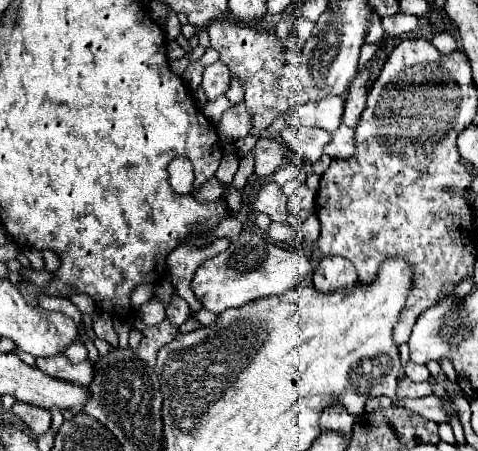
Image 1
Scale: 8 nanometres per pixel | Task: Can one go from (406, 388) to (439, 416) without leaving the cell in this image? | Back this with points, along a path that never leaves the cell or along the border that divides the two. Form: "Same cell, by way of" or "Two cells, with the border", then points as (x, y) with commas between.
Two cells, with the border (398, 397), (406, 399), (421, 399), (432, 394)

